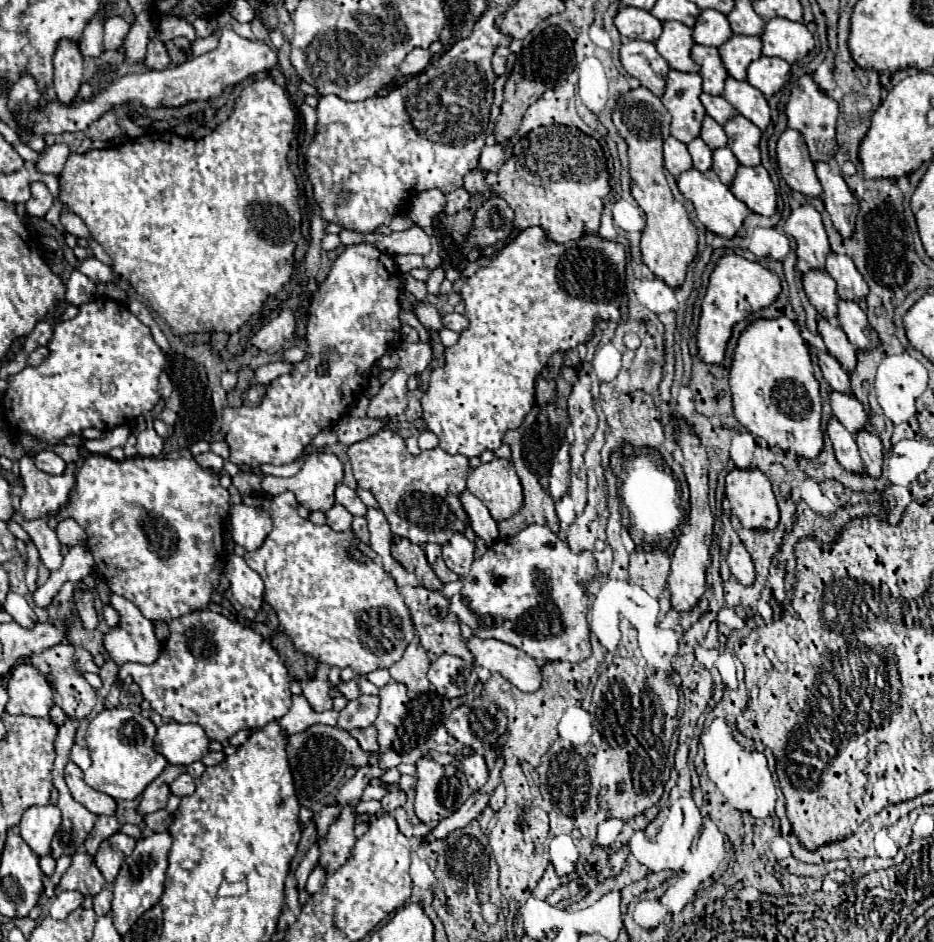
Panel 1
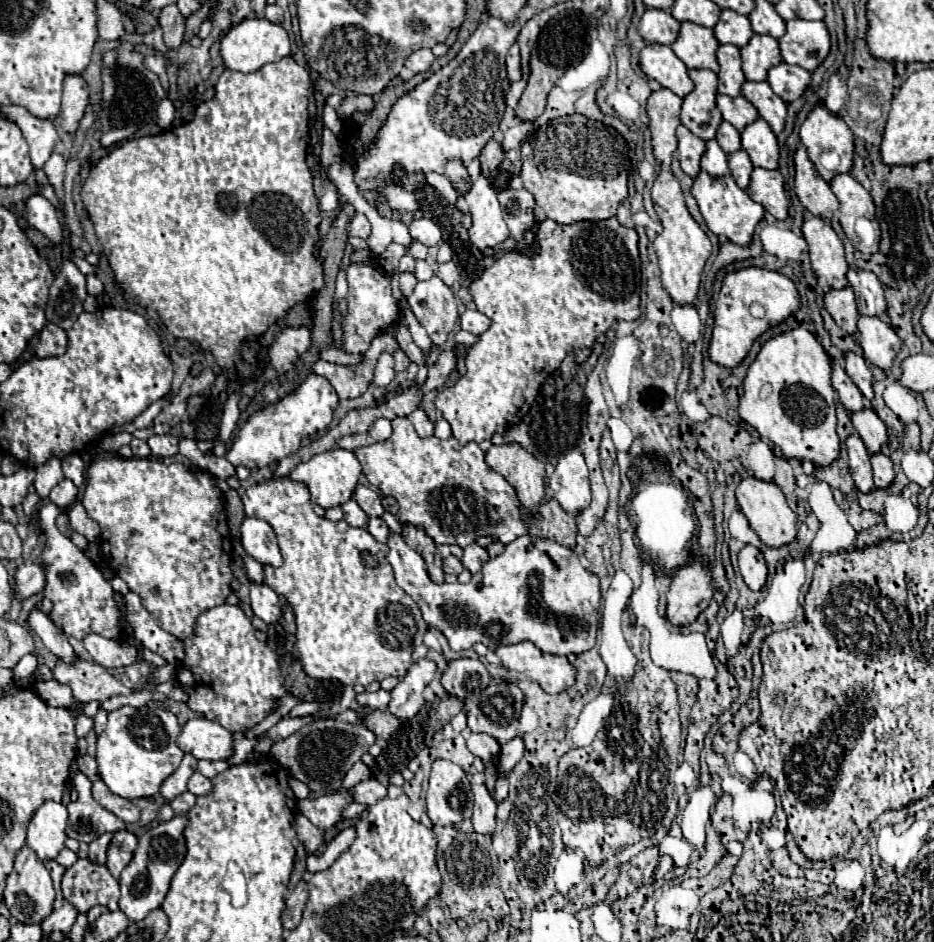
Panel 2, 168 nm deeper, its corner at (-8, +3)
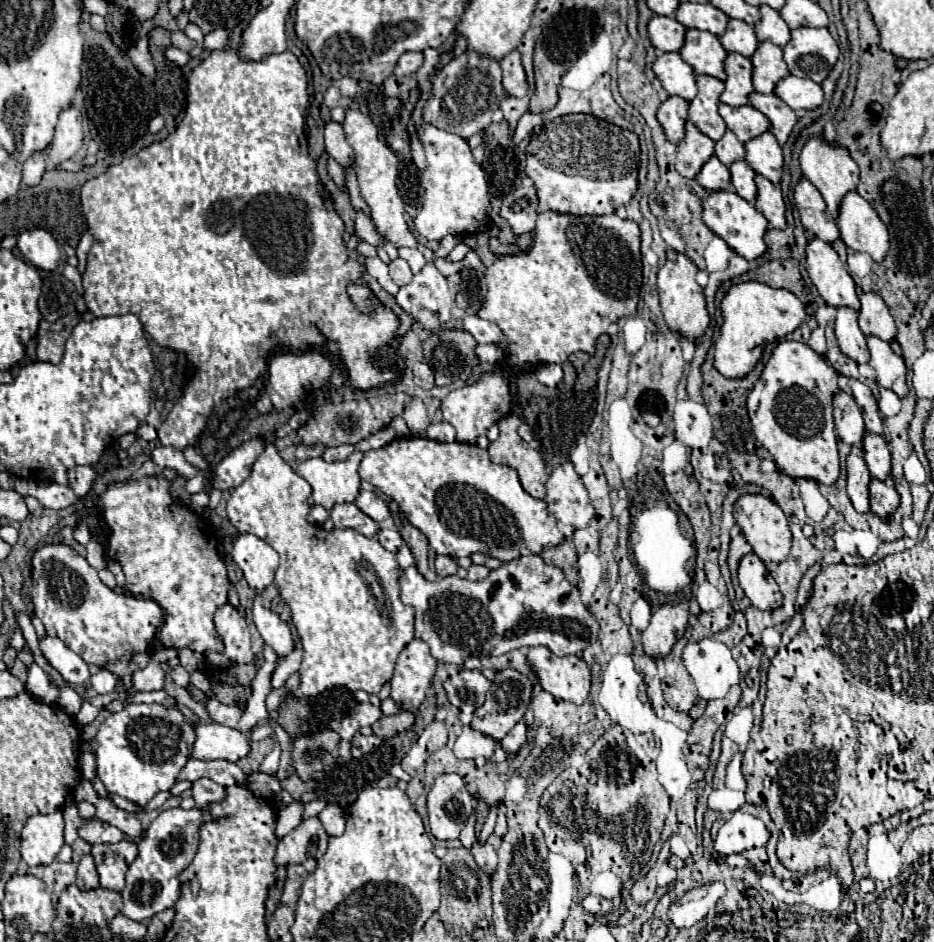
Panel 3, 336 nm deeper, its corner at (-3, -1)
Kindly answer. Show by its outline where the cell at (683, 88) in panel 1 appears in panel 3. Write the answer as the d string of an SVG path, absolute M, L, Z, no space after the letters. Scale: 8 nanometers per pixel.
M697 75L697 87L699 93L693 101L689 101L689 113L687 119L709 139L719 141L725 133L725 121L717 113L719 95L725 89L723 81L709 77L709 75Z

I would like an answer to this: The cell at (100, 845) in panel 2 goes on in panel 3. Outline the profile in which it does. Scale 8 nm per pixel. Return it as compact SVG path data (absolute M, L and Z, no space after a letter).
M91 853L83 855L81 861L79 861L77 885L79 885L79 889L95 889L99 885L99 875L97 875L95 861L93 861L93 855Z

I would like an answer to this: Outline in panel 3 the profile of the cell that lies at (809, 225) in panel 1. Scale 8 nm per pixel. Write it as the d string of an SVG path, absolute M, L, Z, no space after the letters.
M813 237L807 243L807 261L805 269L815 283L819 295L833 307L853 307L859 309L859 297L847 267L839 261L839 255L831 243Z

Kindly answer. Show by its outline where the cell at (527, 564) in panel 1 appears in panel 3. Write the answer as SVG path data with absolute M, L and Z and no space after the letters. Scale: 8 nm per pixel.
M539 555L517 557L505 561L499 569L493 569L483 581L459 579L457 575L427 581L417 567L401 569L399 573L401 601L415 609L415 637L425 641L431 655L443 663L461 665L467 657L491 657L503 655L513 649L525 647L547 647L553 655L581 655L599 635L599 623L589 607L583 605L579 589L571 585L563 571L551 563L545 563Z

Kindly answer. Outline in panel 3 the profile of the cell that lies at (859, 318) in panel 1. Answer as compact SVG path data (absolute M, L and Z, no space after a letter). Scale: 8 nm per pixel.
M867 335L867 347L871 353L869 365L875 369L875 381L881 387L895 391L899 397L907 395L907 367L901 355L897 355L891 345L875 335Z

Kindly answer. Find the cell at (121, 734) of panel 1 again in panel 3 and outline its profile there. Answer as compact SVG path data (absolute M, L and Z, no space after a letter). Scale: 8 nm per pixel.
M129 705L127 709L119 713L111 713L105 723L101 725L99 733L95 735L97 741L97 775L103 781L107 793L111 795L121 795L129 801L135 801L139 805L147 805L155 793L159 791L169 791L175 785L177 773L183 769L183 765L189 759L189 749L193 745L193 727L185 723L183 715L165 705Z

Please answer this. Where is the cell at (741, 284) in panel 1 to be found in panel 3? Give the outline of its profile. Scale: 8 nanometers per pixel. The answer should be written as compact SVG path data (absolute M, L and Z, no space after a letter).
M759 281L733 285L721 301L721 335L715 341L715 369L725 377L745 377L761 359L763 345L795 331L805 319L803 303L787 289L775 289Z

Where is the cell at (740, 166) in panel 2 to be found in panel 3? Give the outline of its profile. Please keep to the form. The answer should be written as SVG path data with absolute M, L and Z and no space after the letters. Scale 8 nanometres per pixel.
M737 159L735 163L731 163L729 171L731 171L731 183L733 183L735 191L743 199L747 199L749 203L753 203L755 195L757 195L757 187L755 187L755 181L753 181L755 171L743 159Z

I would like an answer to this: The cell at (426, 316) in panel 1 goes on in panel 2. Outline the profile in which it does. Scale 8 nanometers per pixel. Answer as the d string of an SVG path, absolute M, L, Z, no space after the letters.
M432 275L428 281L418 281L408 297L408 305L428 331L432 343L442 347L458 321L458 305L452 289L438 275Z

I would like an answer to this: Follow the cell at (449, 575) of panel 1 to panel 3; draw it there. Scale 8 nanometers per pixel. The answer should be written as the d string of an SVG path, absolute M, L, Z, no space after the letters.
M437 555L435 569L437 569L439 577L447 577L447 575L455 575L459 567L457 567L457 563L449 555Z

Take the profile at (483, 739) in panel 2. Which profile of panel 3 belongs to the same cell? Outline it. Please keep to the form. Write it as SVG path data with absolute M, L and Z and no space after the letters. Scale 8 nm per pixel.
M463 727L453 751L459 759L491 759L495 753L495 741L479 731L473 731L471 727Z

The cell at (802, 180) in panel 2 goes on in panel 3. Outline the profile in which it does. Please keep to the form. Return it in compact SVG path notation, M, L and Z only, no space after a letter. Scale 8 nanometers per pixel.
M803 175L795 187L795 205L801 215L801 223L815 237L833 243L839 237L839 229L833 215L827 211L819 189Z

